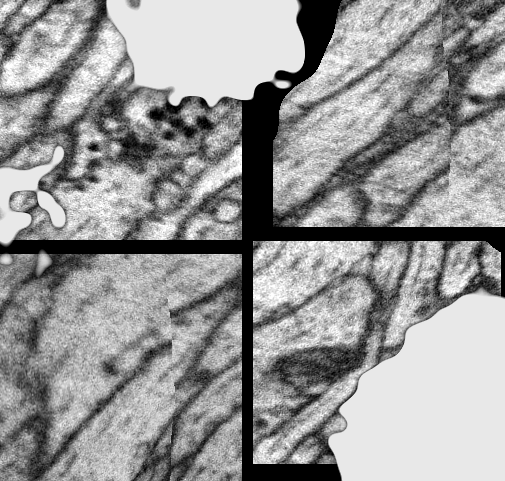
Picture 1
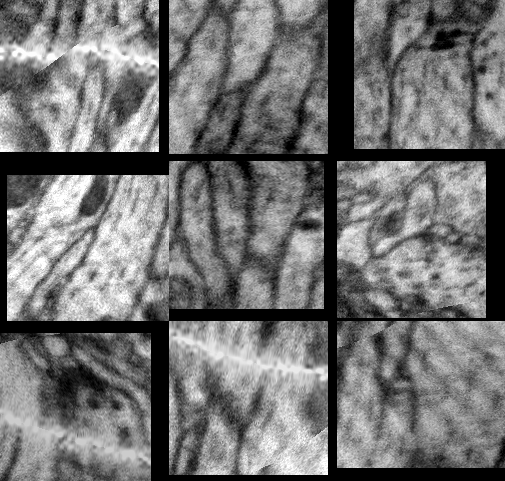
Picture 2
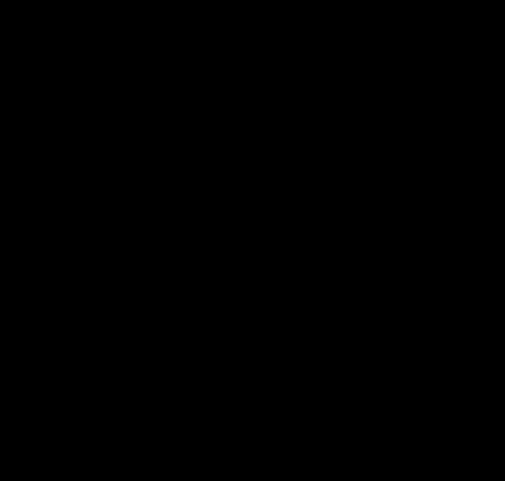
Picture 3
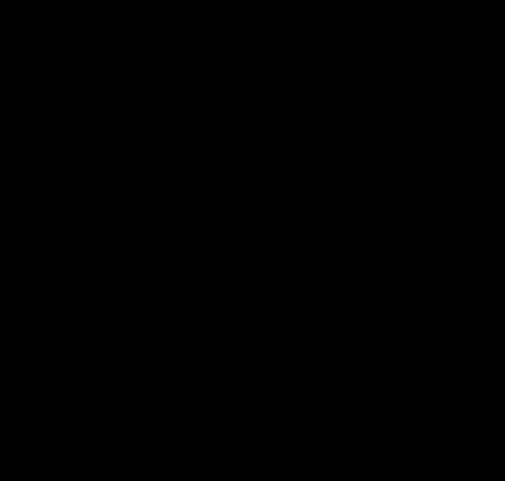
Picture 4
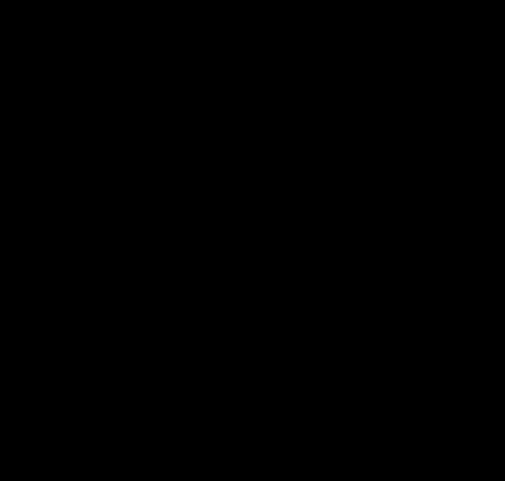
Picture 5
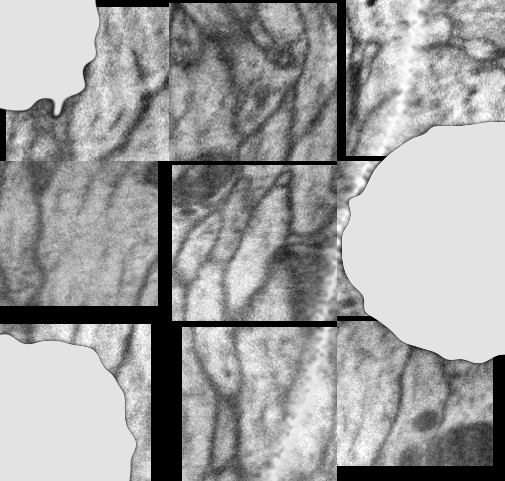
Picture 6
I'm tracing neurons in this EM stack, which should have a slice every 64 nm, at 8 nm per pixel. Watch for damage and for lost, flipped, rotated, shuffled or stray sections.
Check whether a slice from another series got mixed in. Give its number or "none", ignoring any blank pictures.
none

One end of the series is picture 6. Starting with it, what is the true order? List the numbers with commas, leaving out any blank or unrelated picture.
6, 1, 2

